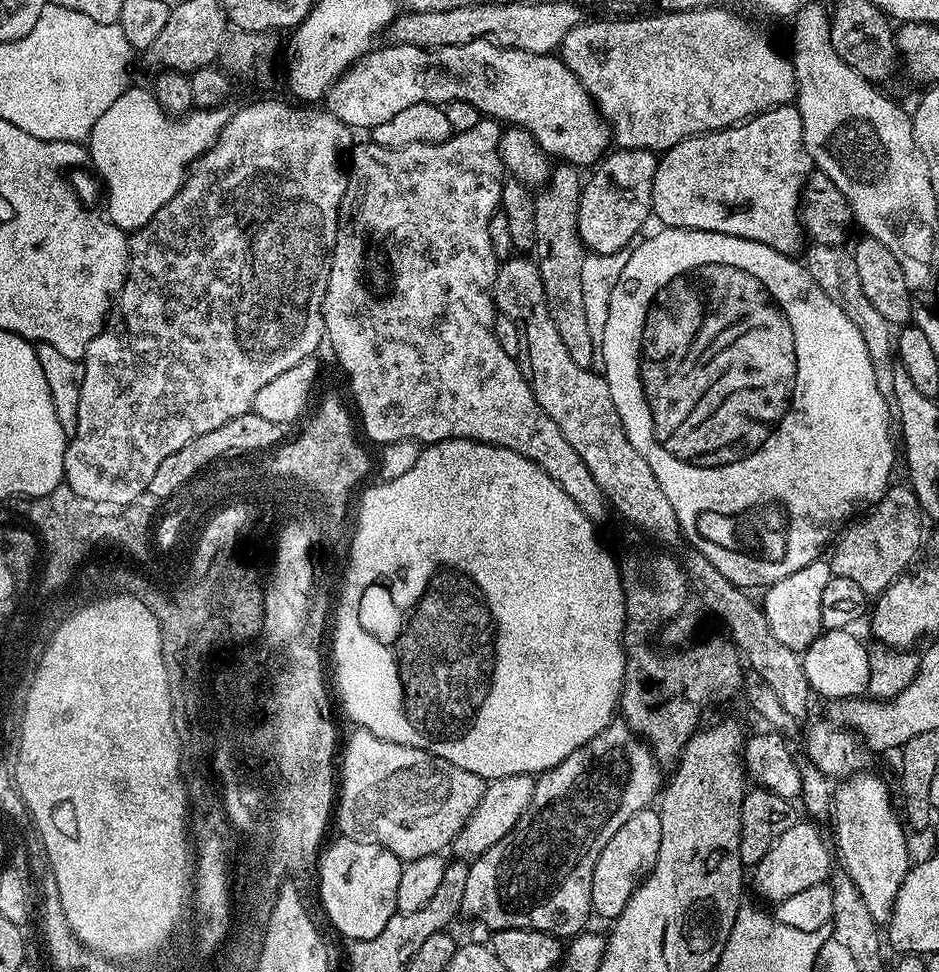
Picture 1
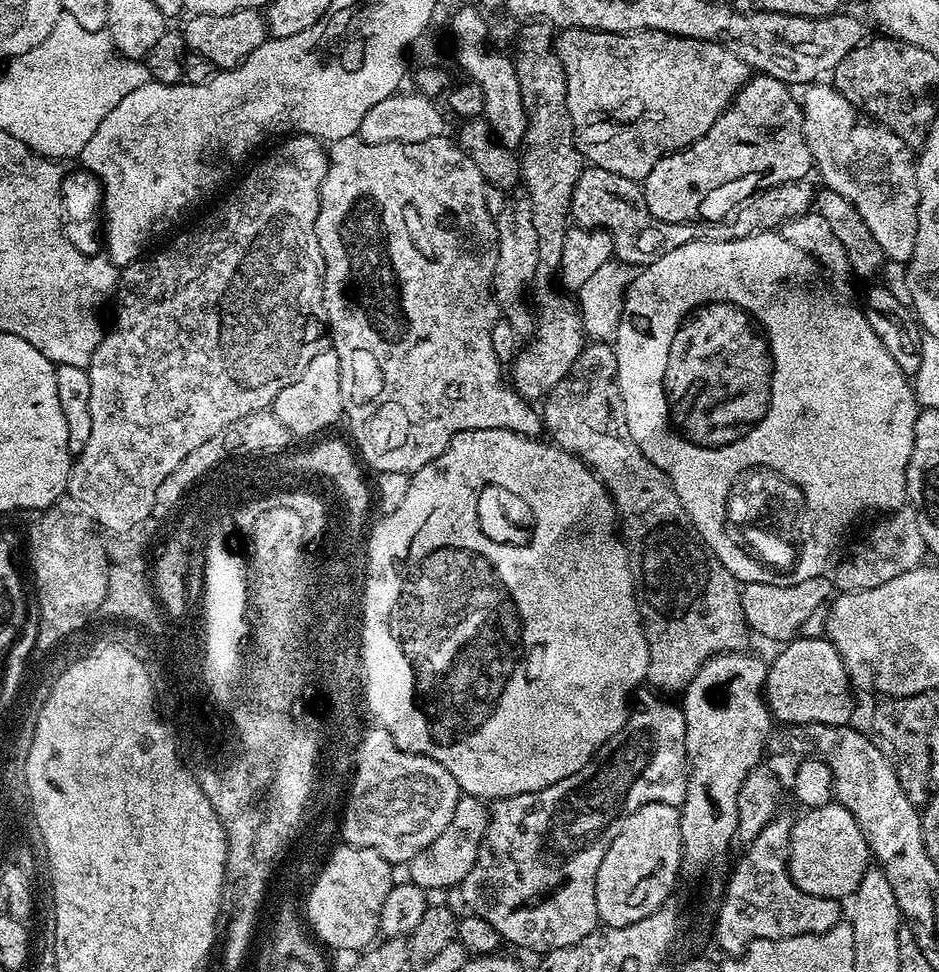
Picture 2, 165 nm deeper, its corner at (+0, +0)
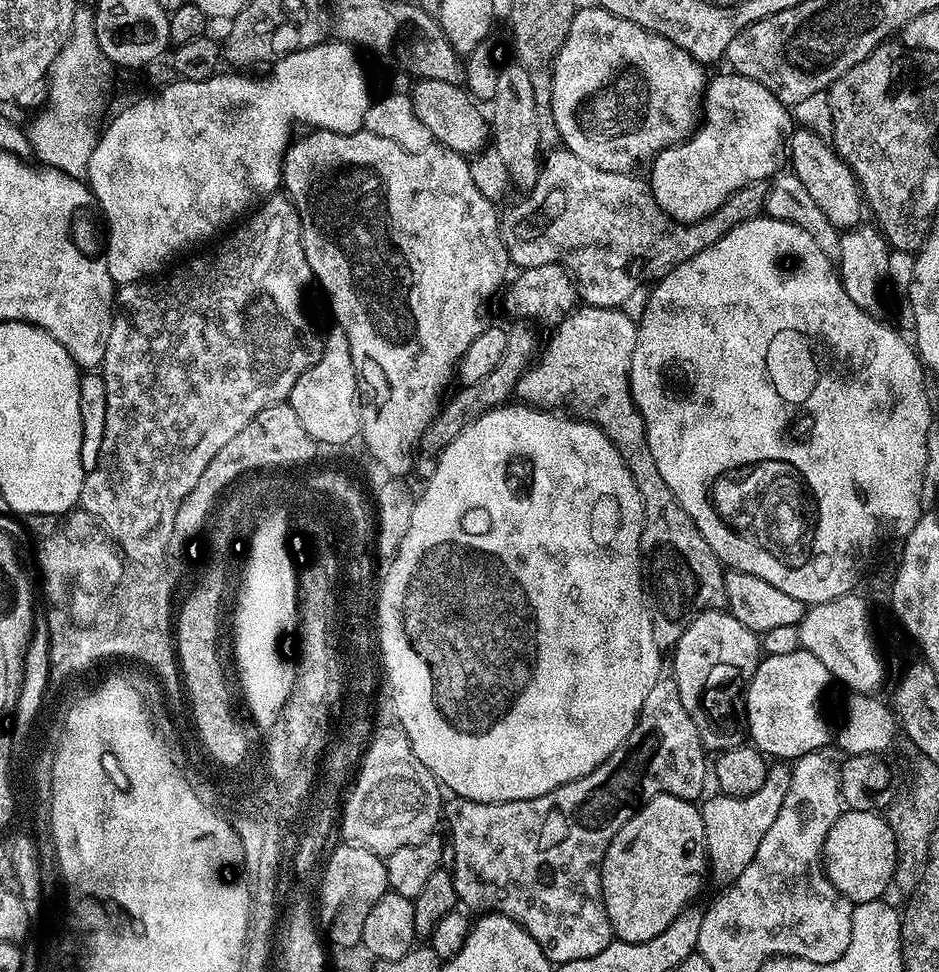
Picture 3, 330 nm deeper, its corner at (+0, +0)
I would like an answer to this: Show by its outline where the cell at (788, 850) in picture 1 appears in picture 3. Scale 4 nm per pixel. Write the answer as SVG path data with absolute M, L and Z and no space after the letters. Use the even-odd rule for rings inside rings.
M841 811L824 843L824 868L836 889L853 905L881 899L885 895L884 891L893 887L896 874L896 838L887 819L880 812Z

